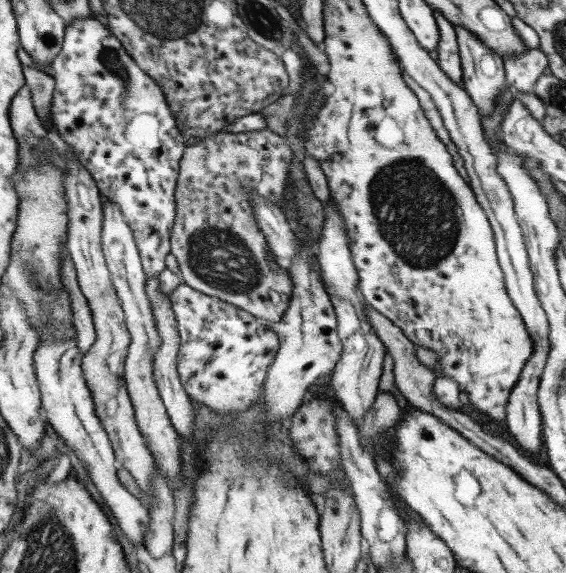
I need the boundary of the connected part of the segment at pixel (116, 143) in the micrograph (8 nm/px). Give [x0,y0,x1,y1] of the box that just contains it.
[51,17,187,277]

